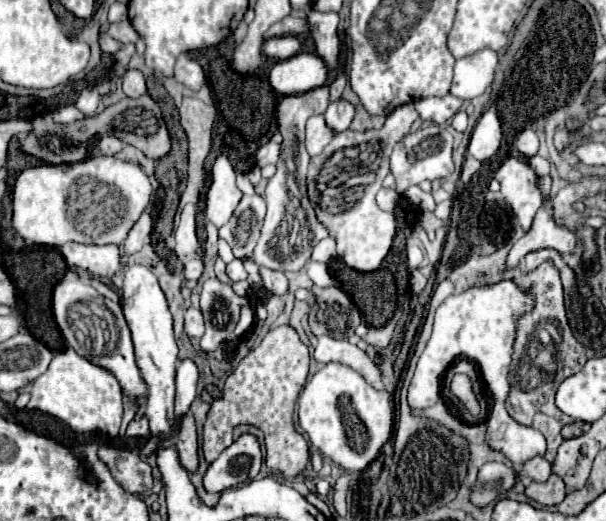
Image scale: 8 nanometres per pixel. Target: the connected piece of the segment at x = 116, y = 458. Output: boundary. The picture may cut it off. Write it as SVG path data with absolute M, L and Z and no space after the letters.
M110 446L98 448L98 458L108 466L114 480L130 494L142 494L152 488L152 472L148 462L136 452L118 450Z

